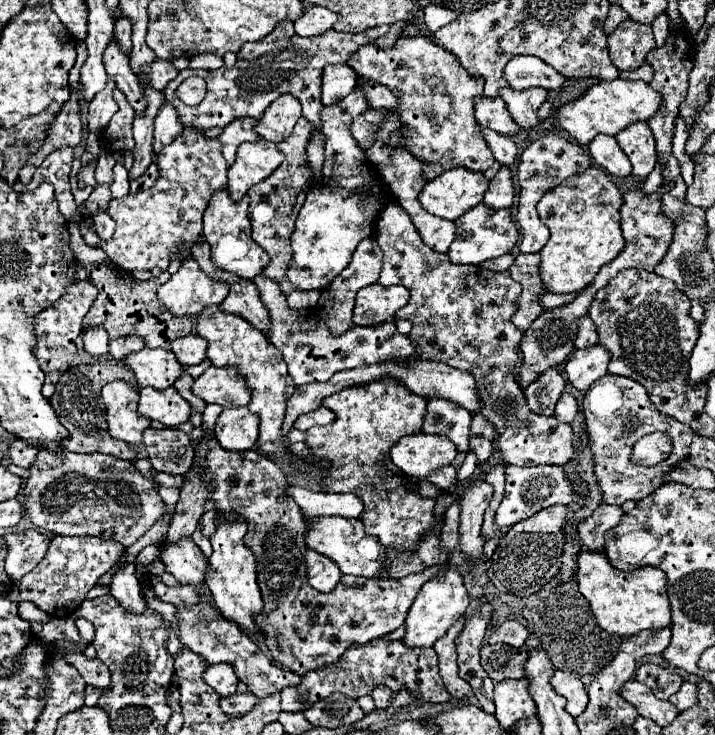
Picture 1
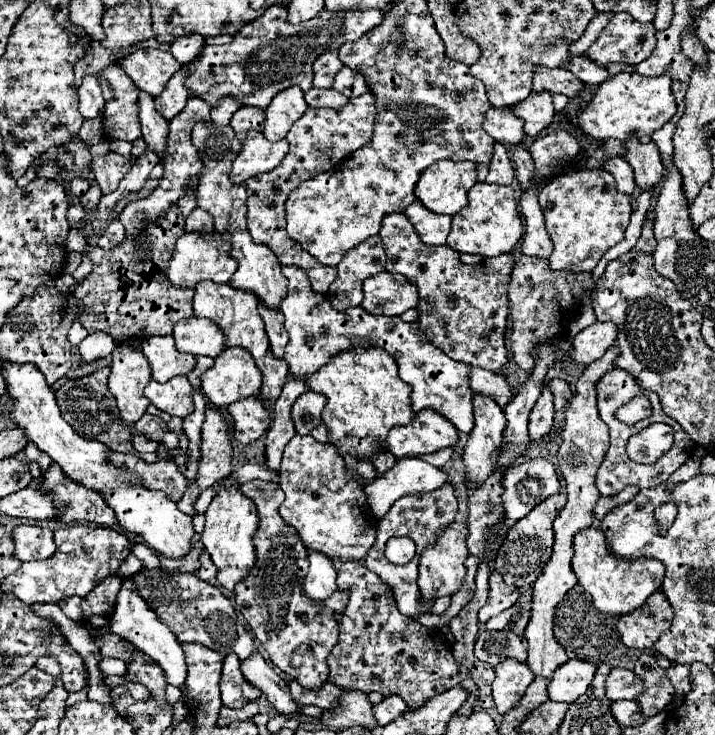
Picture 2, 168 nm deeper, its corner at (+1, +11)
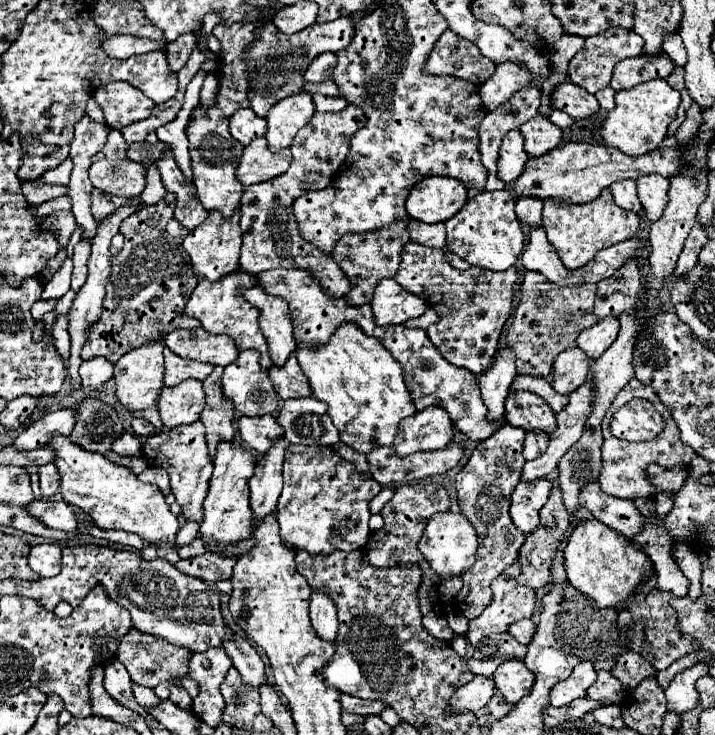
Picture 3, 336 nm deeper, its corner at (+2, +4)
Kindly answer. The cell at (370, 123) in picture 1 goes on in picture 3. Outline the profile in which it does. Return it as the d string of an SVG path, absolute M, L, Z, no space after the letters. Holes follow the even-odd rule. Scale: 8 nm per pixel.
M346 106L336 114L316 112L312 120L298 130L292 144L292 164L284 176L276 176L276 180L268 180L264 184L248 186L242 194L242 218L240 228L244 232L240 268L248 274L258 274L262 270L272 268L304 268L312 272L324 286L330 296L346 296L348 294L348 278L342 268L332 260L332 256L324 256L320 248L312 248L298 230L296 218L292 216L292 204L296 198L306 194L308 190L326 188L340 168L348 154L350 136L364 124L364 112L356 106Z

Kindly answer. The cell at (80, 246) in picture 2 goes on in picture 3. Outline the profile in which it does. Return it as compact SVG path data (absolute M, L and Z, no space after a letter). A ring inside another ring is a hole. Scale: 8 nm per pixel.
M166 194L156 206L142 206L136 214L120 224L124 248L112 258L112 274L106 284L106 298L100 320L88 330L88 342L82 358L90 360L104 356L116 364L120 356L150 340L164 340L166 334L180 328L198 328L200 322L190 318L184 308L198 280L192 276L192 264L182 248L182 240L190 234L174 218L176 198Z

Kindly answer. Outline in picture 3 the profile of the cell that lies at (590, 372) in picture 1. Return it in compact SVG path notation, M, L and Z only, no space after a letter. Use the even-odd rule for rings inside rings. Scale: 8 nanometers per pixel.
M604 318L598 324L594 324L592 328L586 328L584 332L580 332L576 344L578 348L582 348L590 360L600 358L612 344L612 340L616 340L620 330L620 322L618 318Z

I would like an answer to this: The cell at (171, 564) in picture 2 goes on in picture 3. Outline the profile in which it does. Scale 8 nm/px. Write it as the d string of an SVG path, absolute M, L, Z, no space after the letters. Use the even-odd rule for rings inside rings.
M202 554L188 560L178 560L176 568L188 576L200 578L204 582L220 582L232 578L232 568L236 566L236 558L224 558L220 554Z

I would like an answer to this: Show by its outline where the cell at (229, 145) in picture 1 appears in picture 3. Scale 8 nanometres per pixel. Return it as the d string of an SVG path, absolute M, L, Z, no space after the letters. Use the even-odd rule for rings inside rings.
M250 108L236 110L230 116L230 134L240 142L240 144L250 144L254 138L266 134L266 120L258 118Z

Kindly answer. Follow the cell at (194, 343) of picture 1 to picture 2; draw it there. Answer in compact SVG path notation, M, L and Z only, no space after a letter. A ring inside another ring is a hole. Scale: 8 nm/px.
M189 317L185 321L179 321L173 329L173 339L181 353L191 353L195 357L197 355L217 357L225 349L223 333L209 319Z

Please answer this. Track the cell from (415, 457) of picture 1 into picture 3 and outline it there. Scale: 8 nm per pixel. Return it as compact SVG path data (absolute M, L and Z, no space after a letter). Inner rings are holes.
M432 406L400 422L400 432L394 440L394 448L398 456L408 456L420 450L446 448L452 438L454 426L448 412L444 412L440 406Z

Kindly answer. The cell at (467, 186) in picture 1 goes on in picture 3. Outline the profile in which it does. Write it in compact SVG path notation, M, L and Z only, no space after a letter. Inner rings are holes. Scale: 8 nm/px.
M432 176L412 188L406 200L406 212L418 222L446 222L466 204L466 200L466 186L460 184L460 180Z

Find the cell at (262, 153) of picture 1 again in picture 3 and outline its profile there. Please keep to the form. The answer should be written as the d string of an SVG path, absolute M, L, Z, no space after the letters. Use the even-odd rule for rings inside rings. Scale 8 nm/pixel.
M256 138L244 148L240 164L236 168L236 176L244 186L266 182L284 174L290 162L292 154L288 148L280 152L270 152L266 138Z

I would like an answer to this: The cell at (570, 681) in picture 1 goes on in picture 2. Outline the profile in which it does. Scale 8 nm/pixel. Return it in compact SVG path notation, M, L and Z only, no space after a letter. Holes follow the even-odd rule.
M569 659L565 665L561 665L561 669L557 669L557 673L553 673L549 683L549 699L561 703L577 701L589 689L595 671L597 667L587 661Z

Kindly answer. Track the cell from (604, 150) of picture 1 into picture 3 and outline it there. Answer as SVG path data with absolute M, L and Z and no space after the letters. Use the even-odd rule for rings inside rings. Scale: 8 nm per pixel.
M620 180L620 182L614 182L610 186L612 194L614 194L614 200L620 208L626 208L626 210L632 210L632 212L642 212L642 204L638 200L638 192L636 192L636 182L634 180Z

